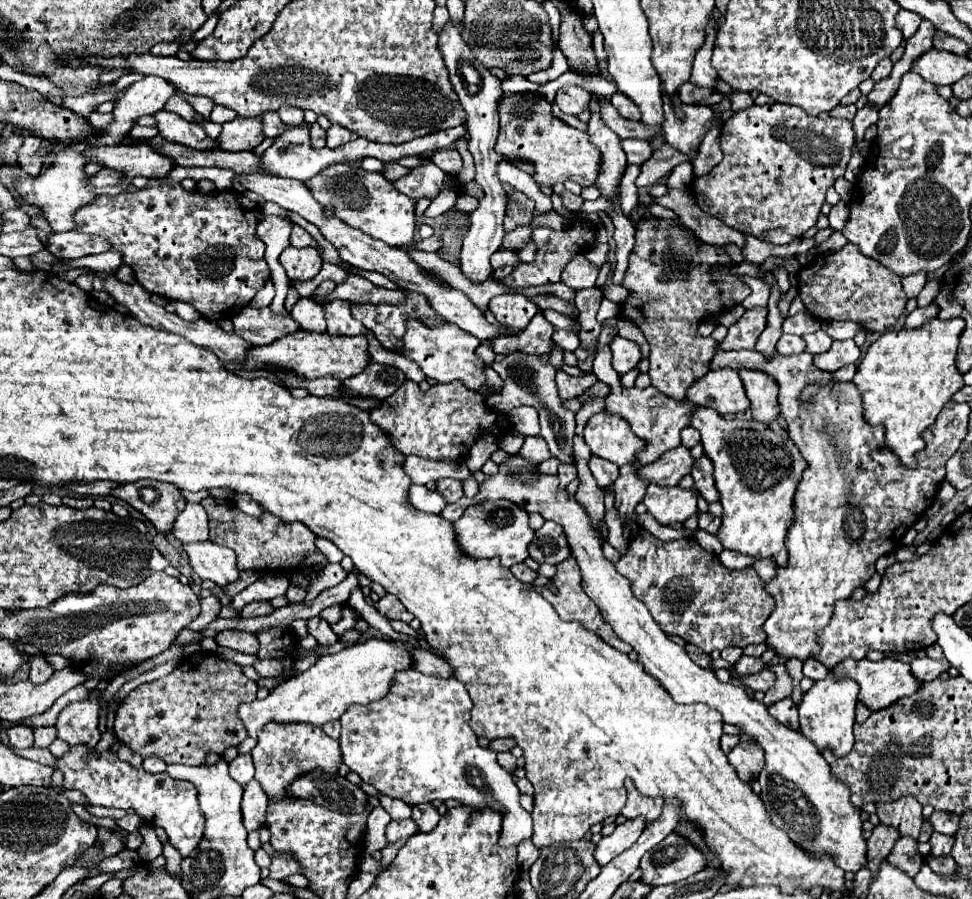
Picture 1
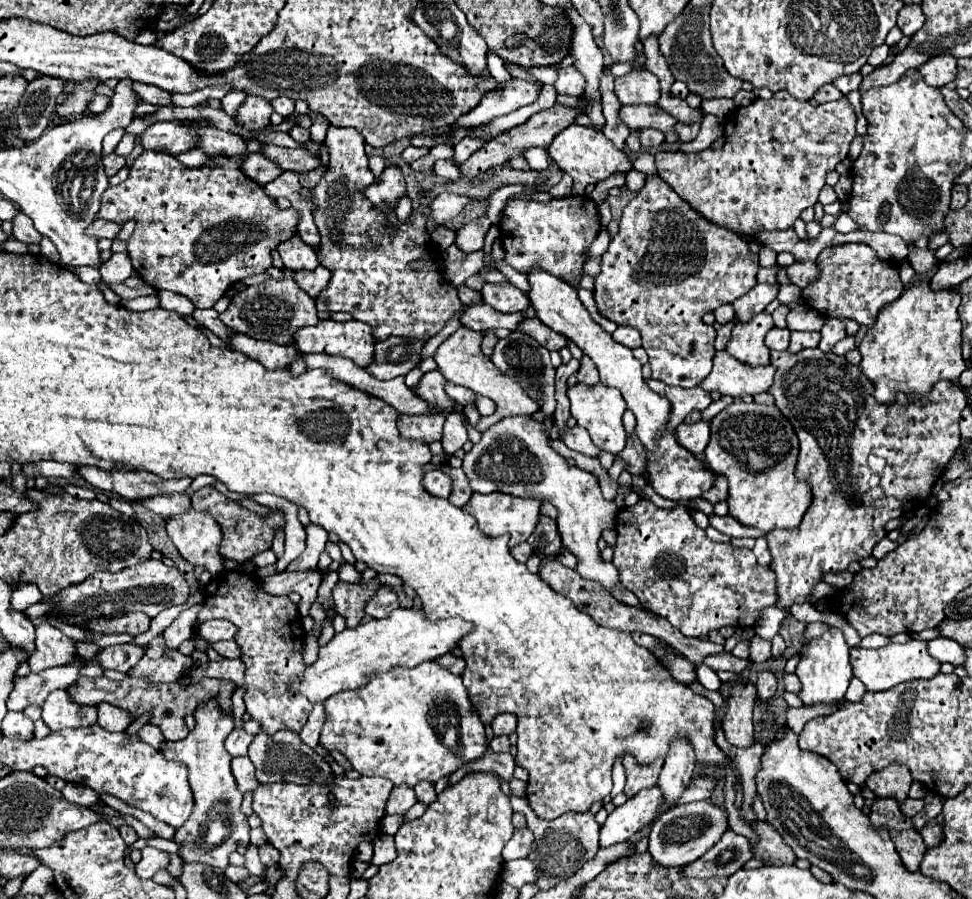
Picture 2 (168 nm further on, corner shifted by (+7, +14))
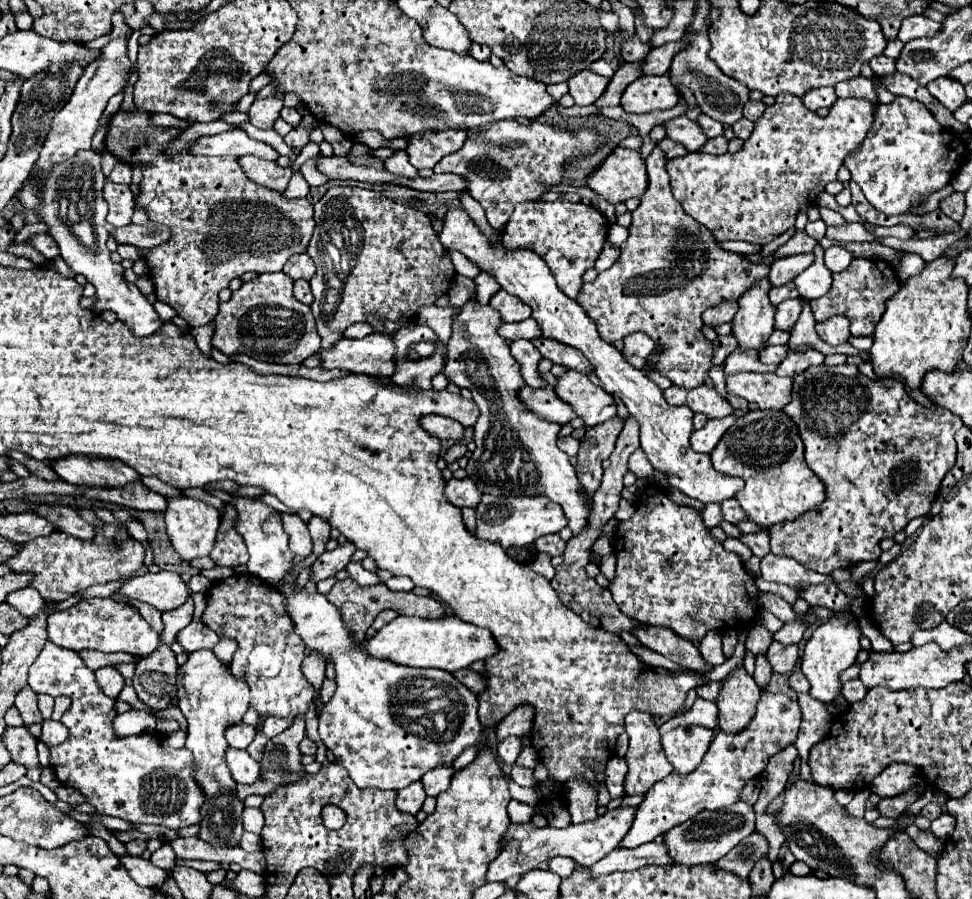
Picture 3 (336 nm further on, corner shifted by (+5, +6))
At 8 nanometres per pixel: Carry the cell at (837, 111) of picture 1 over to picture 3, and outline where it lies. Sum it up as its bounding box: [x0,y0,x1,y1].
[803,87,837,111]

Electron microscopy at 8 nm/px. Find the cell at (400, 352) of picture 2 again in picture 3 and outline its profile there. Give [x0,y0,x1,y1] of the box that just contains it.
[391,323,443,391]

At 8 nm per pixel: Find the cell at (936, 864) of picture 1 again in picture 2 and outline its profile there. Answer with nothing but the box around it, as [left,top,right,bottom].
[919,825,943,847]

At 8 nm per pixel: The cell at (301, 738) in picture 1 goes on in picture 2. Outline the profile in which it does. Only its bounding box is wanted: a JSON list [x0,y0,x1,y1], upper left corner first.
[197,571,313,735]

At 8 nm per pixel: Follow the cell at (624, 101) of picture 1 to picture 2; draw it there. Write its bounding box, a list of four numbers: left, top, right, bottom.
[615,69,661,105]

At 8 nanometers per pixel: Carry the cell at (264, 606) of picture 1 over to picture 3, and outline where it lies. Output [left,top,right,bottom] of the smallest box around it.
[311,543,355,583]

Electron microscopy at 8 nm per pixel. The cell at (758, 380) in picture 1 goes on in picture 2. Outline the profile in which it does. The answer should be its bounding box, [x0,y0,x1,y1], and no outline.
[727,313,773,365]

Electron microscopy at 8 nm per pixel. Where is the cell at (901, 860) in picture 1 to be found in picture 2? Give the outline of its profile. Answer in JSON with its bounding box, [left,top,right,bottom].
[891,829,927,871]

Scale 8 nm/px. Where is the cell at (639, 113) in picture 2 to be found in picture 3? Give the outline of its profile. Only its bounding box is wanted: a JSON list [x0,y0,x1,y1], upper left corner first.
[663,115,707,151]

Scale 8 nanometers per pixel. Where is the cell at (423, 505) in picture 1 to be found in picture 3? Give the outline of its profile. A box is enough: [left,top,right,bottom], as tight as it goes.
[445,479,481,507]

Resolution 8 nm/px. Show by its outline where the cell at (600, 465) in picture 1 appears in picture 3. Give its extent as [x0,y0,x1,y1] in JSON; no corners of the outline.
[557,437,579,457]

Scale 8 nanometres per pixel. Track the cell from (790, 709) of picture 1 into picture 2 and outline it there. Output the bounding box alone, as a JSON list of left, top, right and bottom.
[757,671,777,699]

